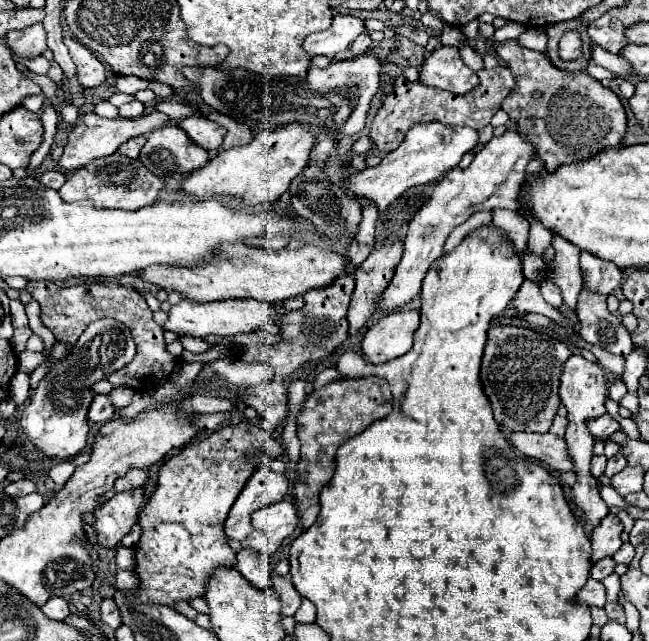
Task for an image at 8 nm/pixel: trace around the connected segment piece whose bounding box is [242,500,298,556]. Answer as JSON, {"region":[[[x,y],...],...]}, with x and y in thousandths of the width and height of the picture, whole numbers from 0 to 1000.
{"region":[[[435,780],[388,799],[391,830],[385,842],[373,846],[373,855],[413,855],[413,867],[422,864],[435,842],[459,824],[459,802],[450,783]]]}

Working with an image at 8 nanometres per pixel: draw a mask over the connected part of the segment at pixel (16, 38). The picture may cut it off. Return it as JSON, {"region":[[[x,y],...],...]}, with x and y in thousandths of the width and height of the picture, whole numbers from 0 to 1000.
{"region":[[[59,34],[37,47],[12,50],[9,69],[28,90],[40,90],[40,87],[55,90],[71,78],[71,47],[65,34]]]}

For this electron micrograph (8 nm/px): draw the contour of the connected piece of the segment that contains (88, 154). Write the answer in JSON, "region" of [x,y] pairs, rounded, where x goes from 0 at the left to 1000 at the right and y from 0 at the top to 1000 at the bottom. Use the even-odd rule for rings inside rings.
{"region":[[[234,175],[234,178],[216,181],[210,187],[194,187],[194,184],[163,187],[163,184],[154,184],[148,178],[129,178],[129,181],[120,184],[120,190],[114,197],[114,206],[105,212],[105,225],[99,228],[99,240],[92,243],[92,250],[86,253],[86,259],[96,268],[111,268],[111,265],[129,262],[133,256],[139,256],[148,246],[160,246],[160,243],[176,240],[191,218],[200,218],[203,212],[228,209],[228,206],[253,197],[256,190],[259,190],[259,181],[247,178],[247,175]]]}

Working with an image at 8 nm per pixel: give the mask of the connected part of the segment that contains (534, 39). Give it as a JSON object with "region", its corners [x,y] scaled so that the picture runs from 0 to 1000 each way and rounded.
{"region":[[[820,44],[820,47],[810,47],[807,53],[801,53],[798,69],[801,69],[801,72],[807,72],[807,75],[817,75],[817,78],[835,81],[835,84],[841,84],[841,81],[844,81],[844,56],[841,56],[841,53],[826,50],[823,44]]]}

